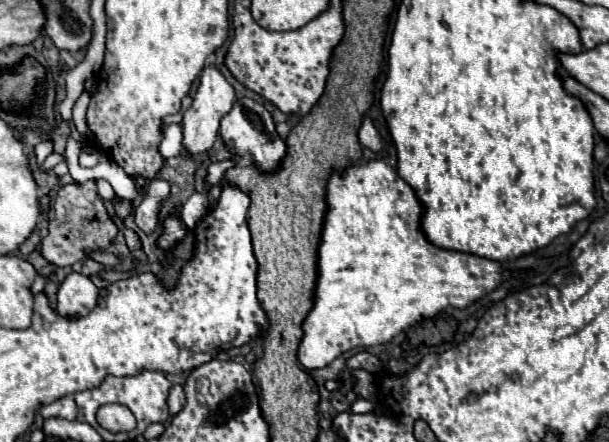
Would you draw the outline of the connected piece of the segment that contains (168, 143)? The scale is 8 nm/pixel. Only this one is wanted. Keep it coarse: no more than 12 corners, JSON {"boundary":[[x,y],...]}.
{"boundary":[[180,124],[163,129],[159,151],[163,157],[177,157],[183,151]]}

